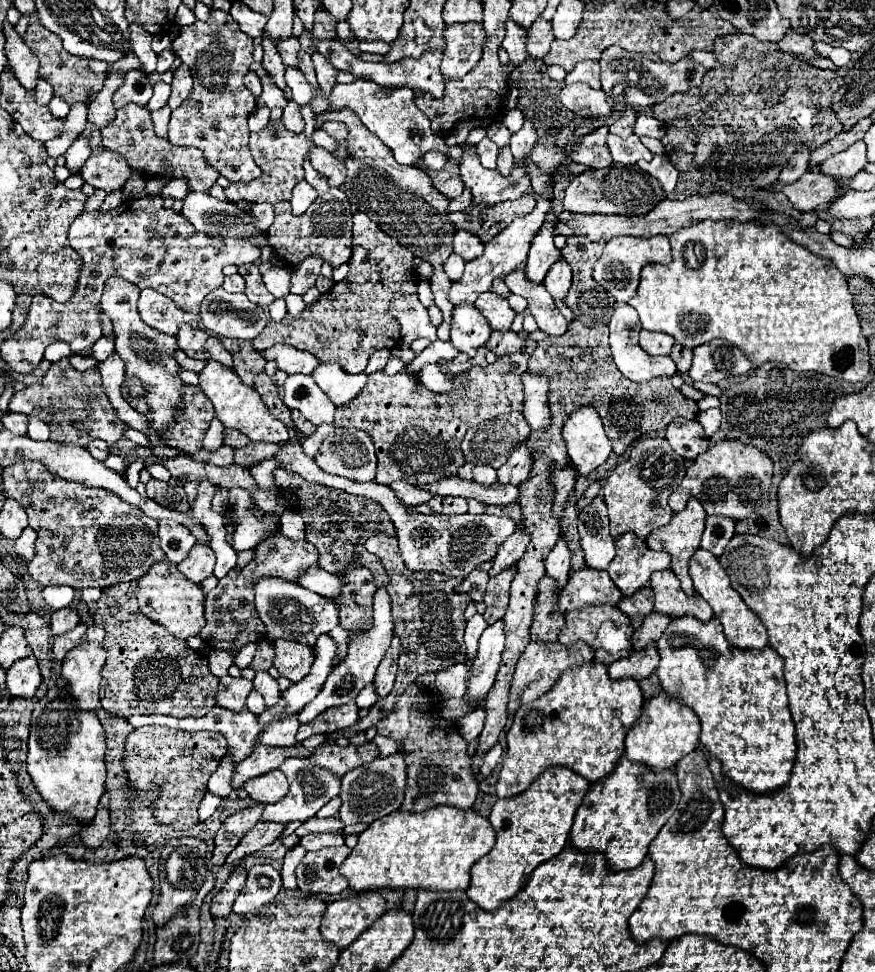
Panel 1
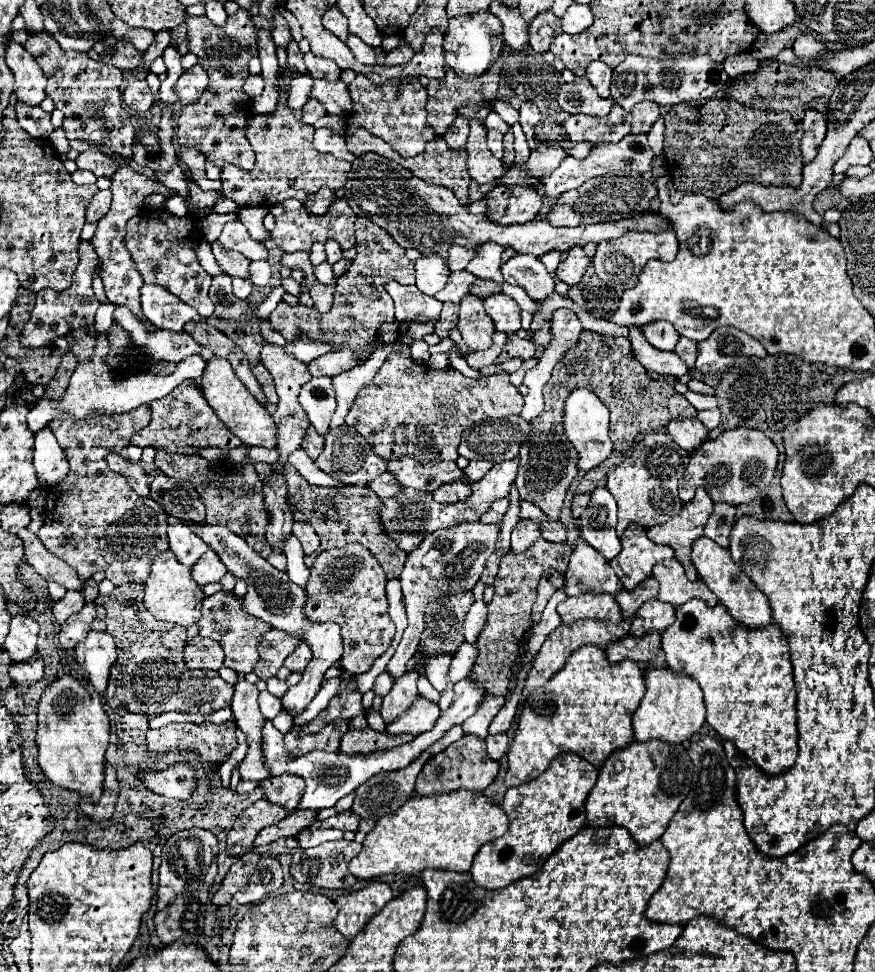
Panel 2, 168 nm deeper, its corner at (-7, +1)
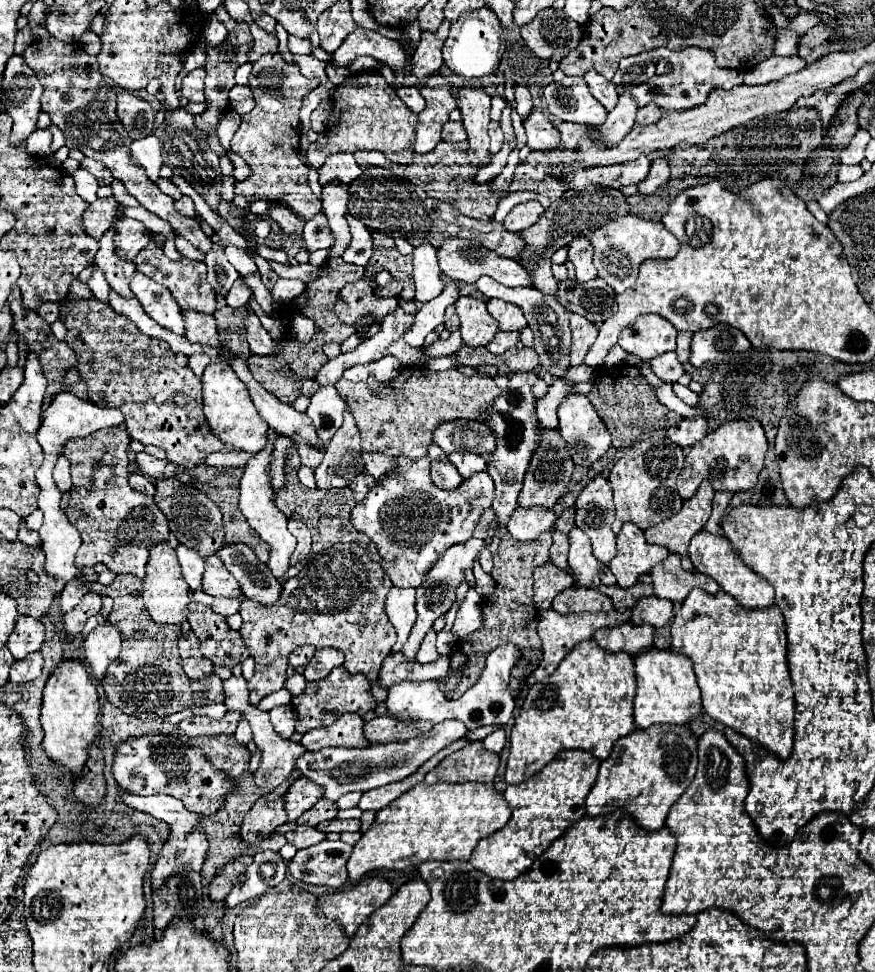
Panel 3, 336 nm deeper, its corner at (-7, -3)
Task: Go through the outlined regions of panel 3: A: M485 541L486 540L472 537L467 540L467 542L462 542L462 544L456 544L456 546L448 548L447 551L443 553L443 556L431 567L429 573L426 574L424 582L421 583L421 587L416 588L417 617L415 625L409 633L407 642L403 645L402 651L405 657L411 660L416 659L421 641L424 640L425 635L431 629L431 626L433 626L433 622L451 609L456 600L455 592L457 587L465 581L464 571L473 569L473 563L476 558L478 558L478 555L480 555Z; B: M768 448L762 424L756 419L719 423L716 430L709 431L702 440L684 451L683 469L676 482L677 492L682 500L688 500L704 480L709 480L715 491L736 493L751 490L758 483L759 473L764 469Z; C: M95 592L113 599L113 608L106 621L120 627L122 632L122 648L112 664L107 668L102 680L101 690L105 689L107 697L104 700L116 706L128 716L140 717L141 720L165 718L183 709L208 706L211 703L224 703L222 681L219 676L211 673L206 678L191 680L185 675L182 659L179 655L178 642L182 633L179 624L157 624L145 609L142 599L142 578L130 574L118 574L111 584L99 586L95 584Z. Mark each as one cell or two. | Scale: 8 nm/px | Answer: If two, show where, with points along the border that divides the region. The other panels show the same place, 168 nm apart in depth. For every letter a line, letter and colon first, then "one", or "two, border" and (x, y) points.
A: one
B: one
C: one

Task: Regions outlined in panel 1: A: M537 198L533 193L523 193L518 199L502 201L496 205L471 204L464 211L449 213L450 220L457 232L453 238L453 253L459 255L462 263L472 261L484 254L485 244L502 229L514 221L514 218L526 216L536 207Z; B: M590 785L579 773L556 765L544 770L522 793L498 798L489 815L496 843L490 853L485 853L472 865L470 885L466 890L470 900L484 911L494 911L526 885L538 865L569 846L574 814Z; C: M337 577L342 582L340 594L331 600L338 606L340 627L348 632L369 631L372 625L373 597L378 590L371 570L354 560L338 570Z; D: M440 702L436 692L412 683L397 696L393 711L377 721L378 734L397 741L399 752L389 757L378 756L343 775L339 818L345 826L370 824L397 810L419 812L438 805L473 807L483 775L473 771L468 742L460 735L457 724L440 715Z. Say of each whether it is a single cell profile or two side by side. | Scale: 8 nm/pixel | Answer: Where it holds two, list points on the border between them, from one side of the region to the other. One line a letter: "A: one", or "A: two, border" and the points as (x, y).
A: two, border (457, 230), (464, 229), (472, 232), (484, 244)
B: one
C: one
D: two, border (399, 752), (402, 751), (404, 753), (406, 766), (406, 784), (400, 805), (401, 809)

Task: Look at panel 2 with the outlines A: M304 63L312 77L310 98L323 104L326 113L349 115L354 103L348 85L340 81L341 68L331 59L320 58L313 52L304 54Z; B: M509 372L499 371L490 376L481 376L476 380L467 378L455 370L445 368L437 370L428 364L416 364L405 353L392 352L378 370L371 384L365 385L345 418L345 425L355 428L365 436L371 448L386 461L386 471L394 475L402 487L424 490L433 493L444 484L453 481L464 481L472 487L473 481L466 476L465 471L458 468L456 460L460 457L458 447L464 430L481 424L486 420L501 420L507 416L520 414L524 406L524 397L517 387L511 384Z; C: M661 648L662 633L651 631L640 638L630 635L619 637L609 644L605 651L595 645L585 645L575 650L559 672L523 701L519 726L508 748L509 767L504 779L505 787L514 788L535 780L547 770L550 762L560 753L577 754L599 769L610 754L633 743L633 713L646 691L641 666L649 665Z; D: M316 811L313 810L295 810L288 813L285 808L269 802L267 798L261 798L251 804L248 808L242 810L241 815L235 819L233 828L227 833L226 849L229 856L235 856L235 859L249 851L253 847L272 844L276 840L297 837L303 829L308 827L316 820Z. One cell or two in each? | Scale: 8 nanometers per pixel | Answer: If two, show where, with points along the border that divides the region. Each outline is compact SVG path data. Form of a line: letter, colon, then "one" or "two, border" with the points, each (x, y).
A: two, border (312, 78), (317, 77), (329, 81), (339, 81)
B: two, border (386, 461), (395, 457), (411, 456), (423, 464), (430, 460), (449, 460), (454, 462)
C: two, border (605, 651), (606, 659), (611, 664), (623, 659), (631, 659), (640, 666)
D: two, border (287, 812), (280, 820), (266, 825), (254, 837), (252, 847)

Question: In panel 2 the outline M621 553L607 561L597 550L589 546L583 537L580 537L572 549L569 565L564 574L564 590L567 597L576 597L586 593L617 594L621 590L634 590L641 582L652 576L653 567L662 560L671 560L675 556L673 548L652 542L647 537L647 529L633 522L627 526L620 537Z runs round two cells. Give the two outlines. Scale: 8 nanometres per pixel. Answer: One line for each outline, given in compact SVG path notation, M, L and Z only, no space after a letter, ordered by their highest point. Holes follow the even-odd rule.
M633 522L620 537L621 553L610 561L624 590L634 590L641 582L652 576L653 567L662 560L675 556L673 548L652 542L647 529Z
M583 537L577 540L575 549L572 549L564 577L567 597L586 593L614 595L624 590L610 561L589 546Z

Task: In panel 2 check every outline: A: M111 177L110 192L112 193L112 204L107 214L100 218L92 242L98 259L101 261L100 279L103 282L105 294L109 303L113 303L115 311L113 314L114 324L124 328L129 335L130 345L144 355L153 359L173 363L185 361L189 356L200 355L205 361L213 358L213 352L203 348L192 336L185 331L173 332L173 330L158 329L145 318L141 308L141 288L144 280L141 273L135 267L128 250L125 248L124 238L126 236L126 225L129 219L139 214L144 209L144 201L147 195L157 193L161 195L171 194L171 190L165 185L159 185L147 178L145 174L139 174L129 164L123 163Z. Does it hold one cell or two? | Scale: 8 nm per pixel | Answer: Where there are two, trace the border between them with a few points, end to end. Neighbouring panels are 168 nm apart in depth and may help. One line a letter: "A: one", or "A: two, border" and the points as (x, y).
A: two, border (115, 307), (123, 305), (146, 328), (157, 329)

